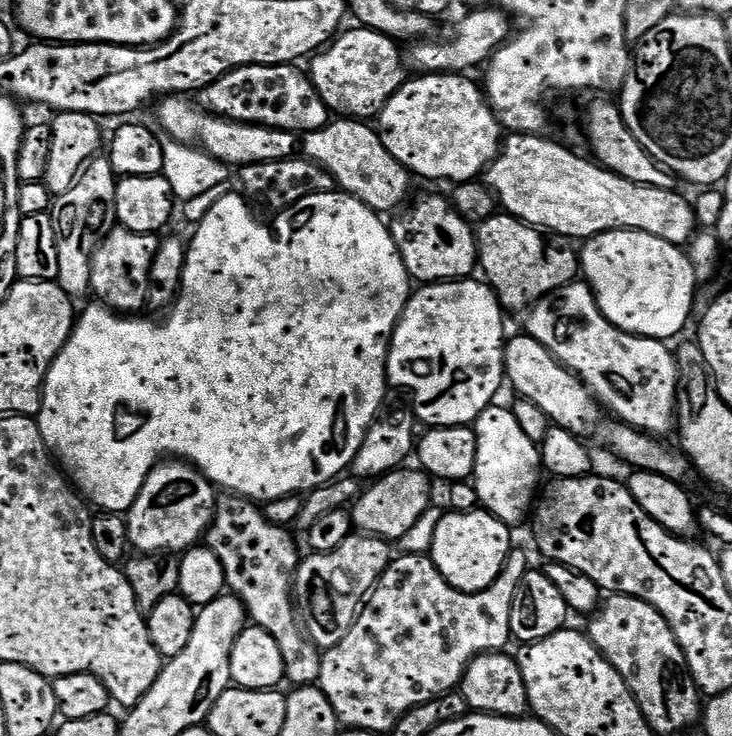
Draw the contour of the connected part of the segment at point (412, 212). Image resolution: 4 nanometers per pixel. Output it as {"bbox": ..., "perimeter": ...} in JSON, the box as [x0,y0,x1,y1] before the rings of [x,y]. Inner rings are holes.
{"bbox":[390,195,478,285],"perimeter":[[[447,195],[420,196],[414,200],[395,217],[397,220],[391,221],[390,224],[392,237],[402,254],[402,262],[409,276],[421,285],[471,277],[478,268],[473,225],[467,224],[462,214],[454,210]]]}

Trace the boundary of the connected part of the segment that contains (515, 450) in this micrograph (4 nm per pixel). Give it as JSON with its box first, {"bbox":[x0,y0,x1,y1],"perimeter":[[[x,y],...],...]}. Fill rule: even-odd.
{"bbox":[472,404,543,528],"perimeter":[[[493,404],[479,415],[472,426],[478,442],[472,483],[478,490],[481,505],[492,516],[498,517],[507,526],[514,528],[531,511],[536,497],[536,486],[542,477],[543,464],[539,445],[522,431],[518,420],[509,407]]]}

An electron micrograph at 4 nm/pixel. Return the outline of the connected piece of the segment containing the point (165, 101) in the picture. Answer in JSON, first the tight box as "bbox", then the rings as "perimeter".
{"bbox":[156,94,297,166],"perimeter":[[[177,94],[165,96],[159,101],[160,109],[156,116],[171,139],[190,144],[229,166],[291,160],[297,155],[297,133],[281,128],[264,128],[261,124],[237,124],[234,120],[225,120],[223,116],[214,116],[188,100],[191,99]]]}

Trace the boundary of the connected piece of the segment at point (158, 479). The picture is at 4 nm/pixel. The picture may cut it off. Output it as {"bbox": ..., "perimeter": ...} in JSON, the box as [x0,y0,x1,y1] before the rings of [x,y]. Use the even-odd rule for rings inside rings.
{"bbox":[126,459,217,554],"perimeter":[[[183,459],[157,464],[126,513],[129,545],[140,554],[183,554],[197,547],[207,537],[217,499],[216,485]]]}

